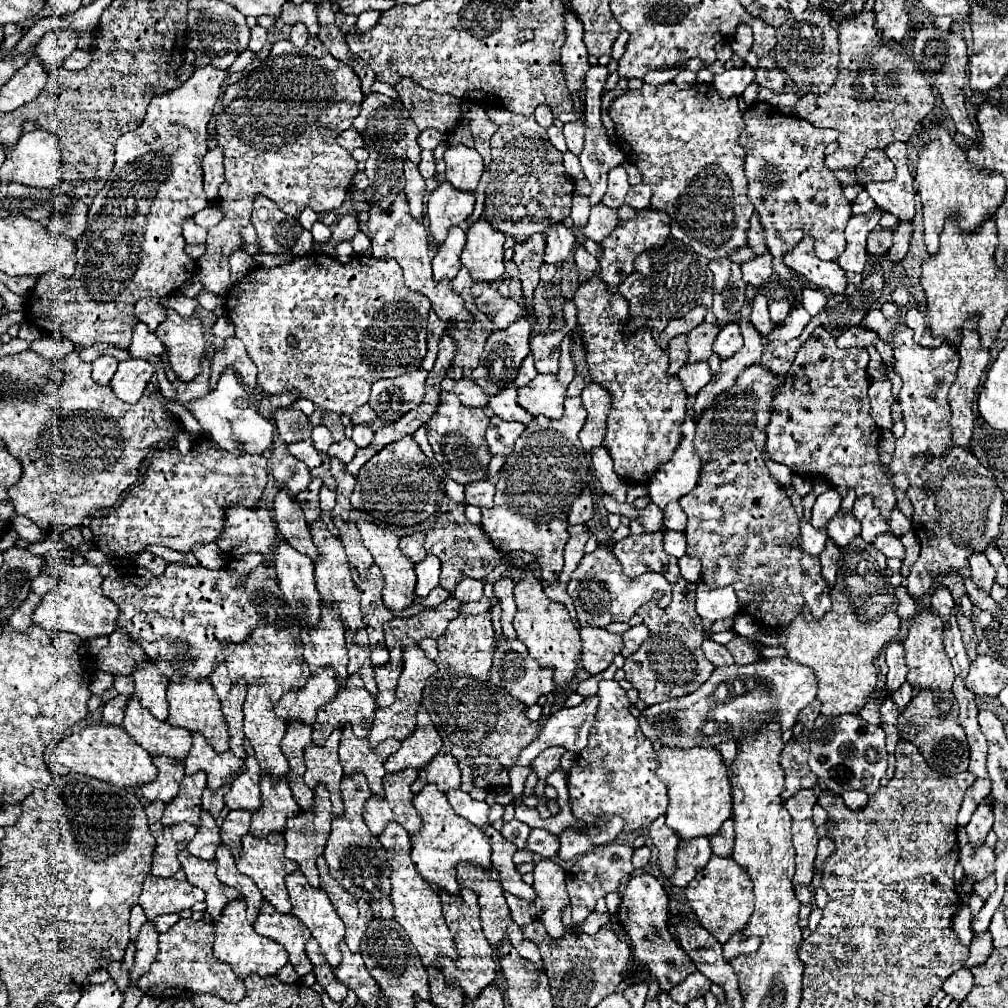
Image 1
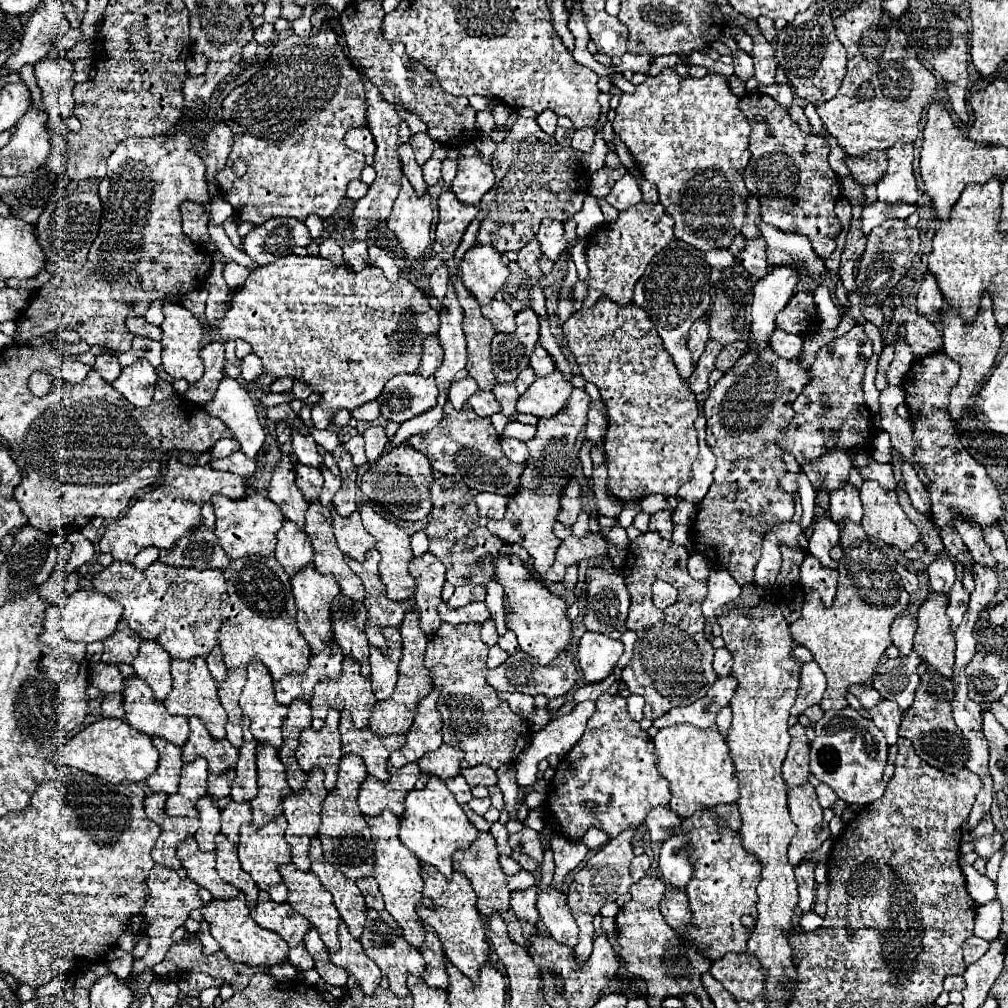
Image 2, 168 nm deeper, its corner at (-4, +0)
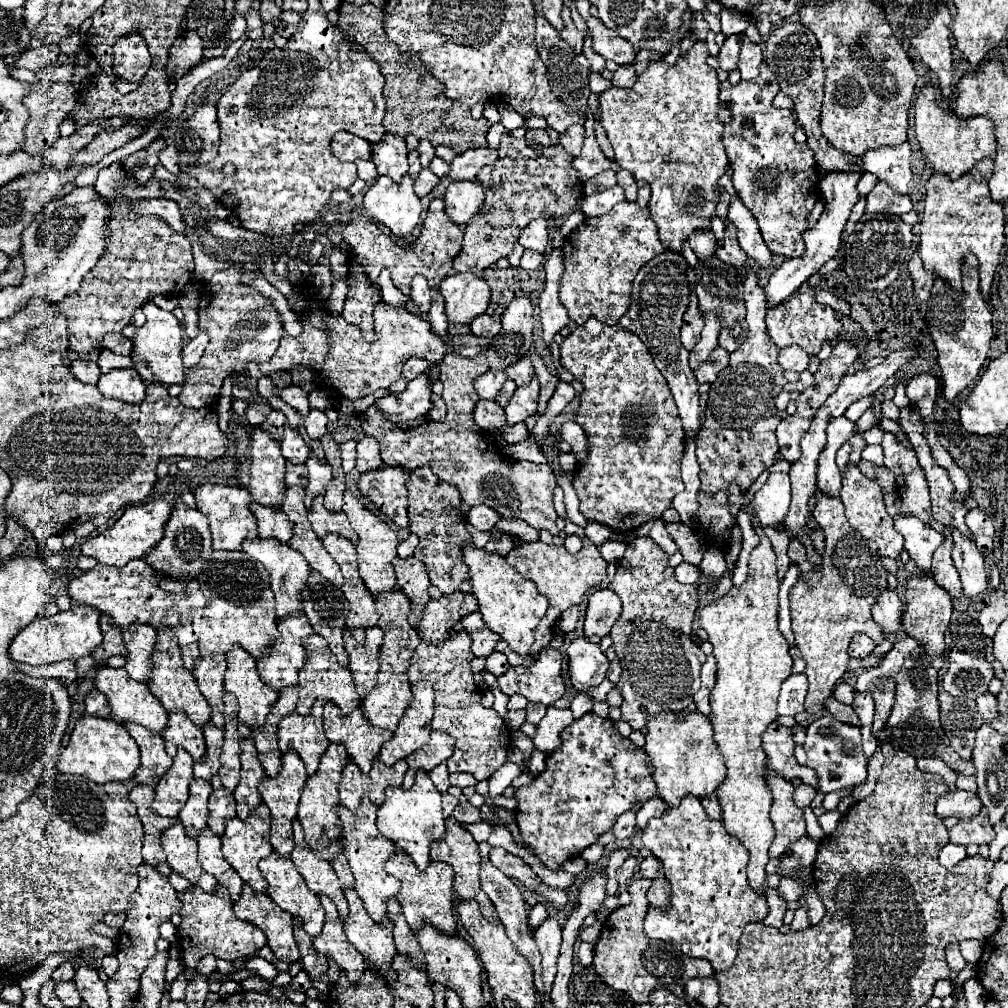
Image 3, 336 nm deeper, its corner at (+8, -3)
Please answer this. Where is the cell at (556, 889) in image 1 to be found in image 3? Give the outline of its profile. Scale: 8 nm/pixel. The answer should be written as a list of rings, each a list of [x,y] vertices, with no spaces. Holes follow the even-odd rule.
[[[546,918],[536,930],[534,940],[538,942],[540,954],[542,954],[542,980],[546,986],[546,992],[552,988],[552,980],[556,976],[556,960],[560,956],[560,944],[562,944],[562,928],[554,918]]]

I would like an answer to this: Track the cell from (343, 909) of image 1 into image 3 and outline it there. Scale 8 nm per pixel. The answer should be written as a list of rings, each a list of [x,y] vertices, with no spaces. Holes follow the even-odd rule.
[[[294,820],[294,852],[292,852],[292,862],[296,864],[298,872],[302,874],[302,878],[306,880],[308,888],[314,894],[326,894],[336,906],[338,906],[338,914],[342,920],[348,918],[348,904],[344,898],[344,892],[340,888],[338,876],[332,870],[332,864],[326,860],[318,860],[312,850],[308,848],[308,844],[304,842],[304,832],[298,820]]]

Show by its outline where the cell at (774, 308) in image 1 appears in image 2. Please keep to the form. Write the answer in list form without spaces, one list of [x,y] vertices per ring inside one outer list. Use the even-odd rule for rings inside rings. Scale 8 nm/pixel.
[[[796,293],[790,303],[778,313],[776,327],[794,335],[814,333],[818,327],[818,313],[812,293]]]

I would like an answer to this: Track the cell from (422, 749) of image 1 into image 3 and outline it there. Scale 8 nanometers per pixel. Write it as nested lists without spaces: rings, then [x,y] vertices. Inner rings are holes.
[[[420,682],[412,686],[412,702],[406,708],[400,724],[394,732],[394,738],[384,742],[378,758],[390,766],[408,754],[424,748],[430,738],[430,720],[434,714],[434,690],[432,684]]]

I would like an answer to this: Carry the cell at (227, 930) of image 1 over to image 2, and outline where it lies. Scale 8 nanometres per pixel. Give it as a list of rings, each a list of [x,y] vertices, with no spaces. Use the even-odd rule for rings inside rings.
[[[242,893],[238,897],[234,897],[234,899],[212,899],[210,903],[202,905],[200,911],[204,915],[204,921],[210,927],[210,935],[220,943],[222,951],[232,961],[254,965],[254,967],[260,967],[260,965],[272,967],[272,965],[282,963],[288,957],[288,945],[278,937],[278,933],[274,933],[270,929],[262,929],[250,917],[250,911],[248,911],[248,907],[244,903]]]

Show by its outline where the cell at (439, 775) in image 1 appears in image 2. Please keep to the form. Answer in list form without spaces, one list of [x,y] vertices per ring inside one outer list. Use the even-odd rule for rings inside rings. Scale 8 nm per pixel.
[[[442,743],[436,751],[426,753],[418,765],[420,765],[420,777],[416,781],[416,785],[424,787],[426,781],[430,779],[430,775],[440,777],[442,781],[454,777],[460,773],[460,761],[462,761],[464,753],[460,753],[460,749],[454,749],[448,743]]]

